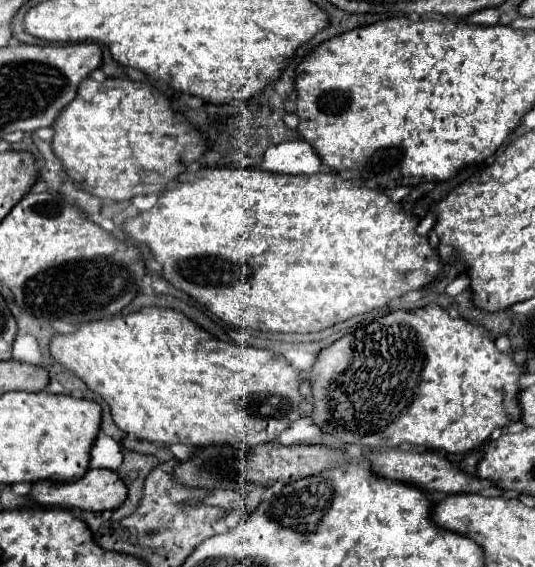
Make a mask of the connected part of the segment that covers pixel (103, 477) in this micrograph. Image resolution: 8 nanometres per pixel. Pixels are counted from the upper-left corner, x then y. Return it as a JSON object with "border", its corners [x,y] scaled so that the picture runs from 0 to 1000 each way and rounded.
{"border":[[[172,825],[161,832],[157,843],[142,850],[101,850],[101,847],[75,847],[75,854],[64,854],[56,875],[79,889],[79,892],[108,892],[108,896],[150,896],[150,899],[172,899],[172,903],[194,903],[194,899],[217,899],[239,875],[239,861],[224,847],[221,832],[198,829],[198,825]]]}

